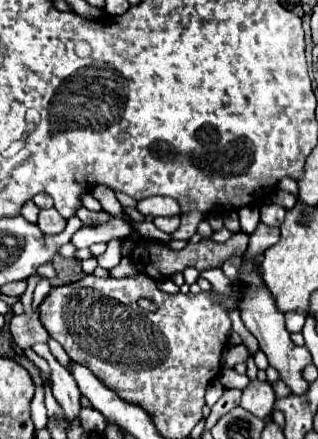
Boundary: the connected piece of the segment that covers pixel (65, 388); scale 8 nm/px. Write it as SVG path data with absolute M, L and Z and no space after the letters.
M34 344L32 350L48 362L54 398L58 400L58 404L62 406L66 416L76 422L78 420L78 412L80 412L82 406L80 406L80 390L78 390L78 384L76 384L74 376L66 368L62 368L58 364L58 360L52 356L48 344Z

